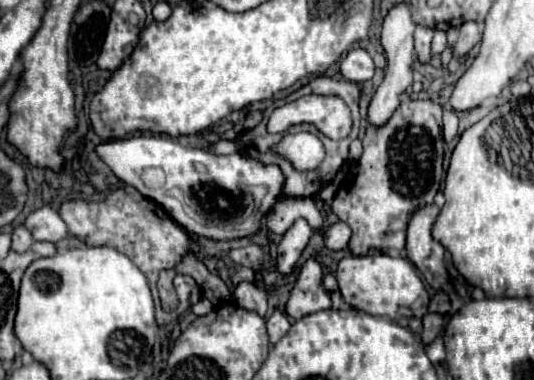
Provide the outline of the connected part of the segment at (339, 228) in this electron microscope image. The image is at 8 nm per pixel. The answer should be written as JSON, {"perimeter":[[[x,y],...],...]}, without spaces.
{"perimeter":[[[337,221],[335,225],[331,225],[331,227],[325,231],[323,237],[325,237],[325,245],[327,245],[329,249],[339,251],[339,249],[345,249],[345,247],[349,245],[351,229],[349,229],[345,223]]]}

